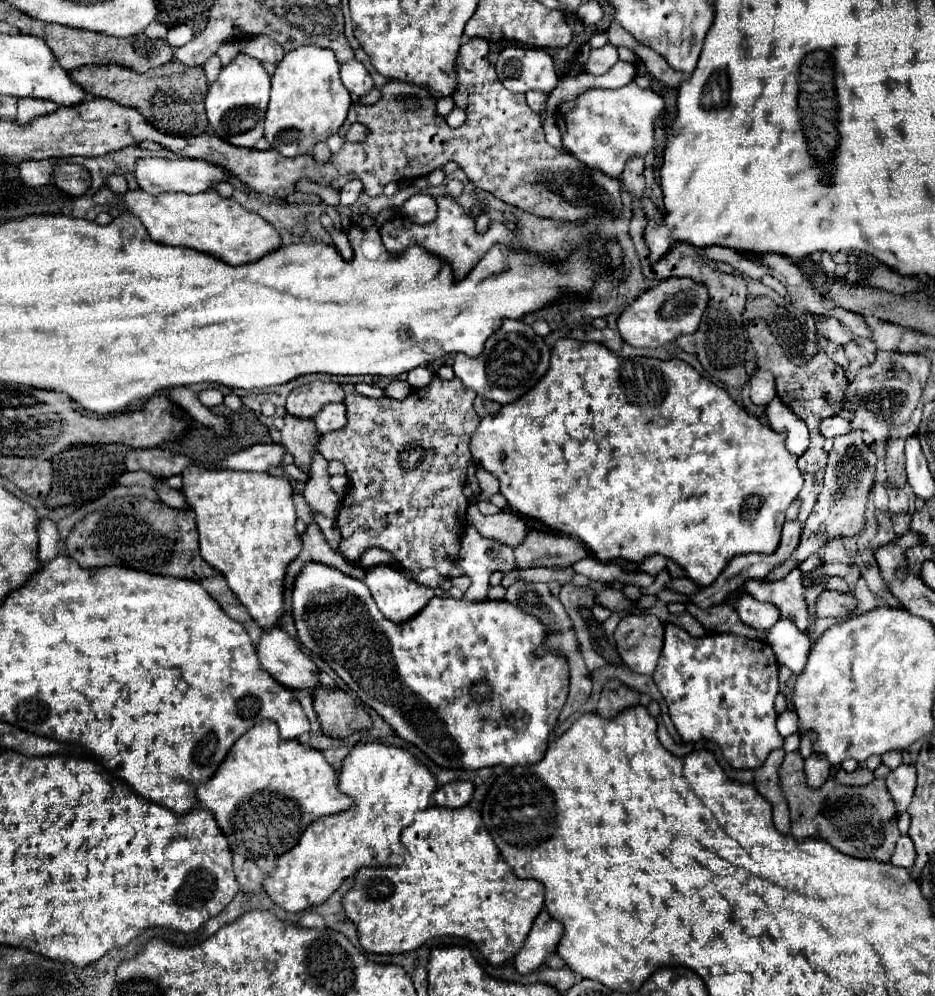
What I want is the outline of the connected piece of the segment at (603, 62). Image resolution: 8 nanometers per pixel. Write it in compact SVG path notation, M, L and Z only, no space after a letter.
M605 44L603 48L591 50L589 60L585 62L585 72L587 74L605 74L609 68L615 66L617 62L617 50L611 44Z

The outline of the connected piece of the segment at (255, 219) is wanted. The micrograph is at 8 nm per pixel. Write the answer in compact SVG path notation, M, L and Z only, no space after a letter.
M213 188L201 194L193 194L193 196L179 194L179 192L151 196L143 190L129 190L127 194L99 190L95 194L95 200L99 204L105 204L113 198L123 200L123 204L135 216L141 218L153 242L201 250L205 254L211 254L217 260L223 260L229 266L241 266L241 264L255 262L281 246L281 234L275 230L275 226L271 226L259 214L245 210L233 198L221 198Z

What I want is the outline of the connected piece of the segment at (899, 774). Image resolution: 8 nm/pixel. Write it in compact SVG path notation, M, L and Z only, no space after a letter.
M901 764L897 770L893 770L887 778L887 788L891 792L891 798L895 800L895 808L897 814L903 814L907 810L907 806L911 804L913 792L915 792L915 768Z

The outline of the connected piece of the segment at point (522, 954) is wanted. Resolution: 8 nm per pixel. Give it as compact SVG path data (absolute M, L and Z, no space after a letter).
M543 910L535 918L535 924L533 924L523 948L515 956L517 972L533 974L539 968L543 968L547 958L555 952L561 936L563 936L563 924L555 918L551 918L547 910Z

